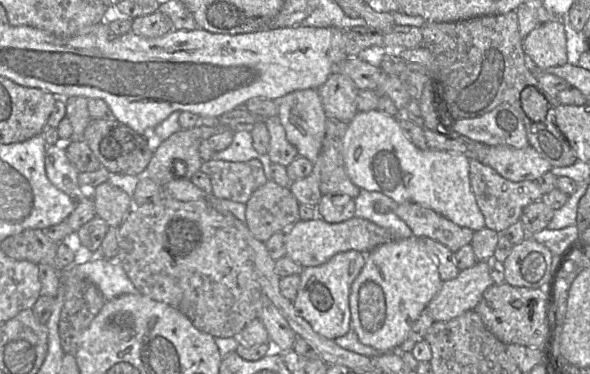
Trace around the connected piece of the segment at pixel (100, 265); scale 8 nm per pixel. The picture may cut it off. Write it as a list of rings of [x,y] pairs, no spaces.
[[[100,256],[94,261],[76,266],[76,274],[93,282],[106,300],[124,294],[139,293],[116,260]]]

